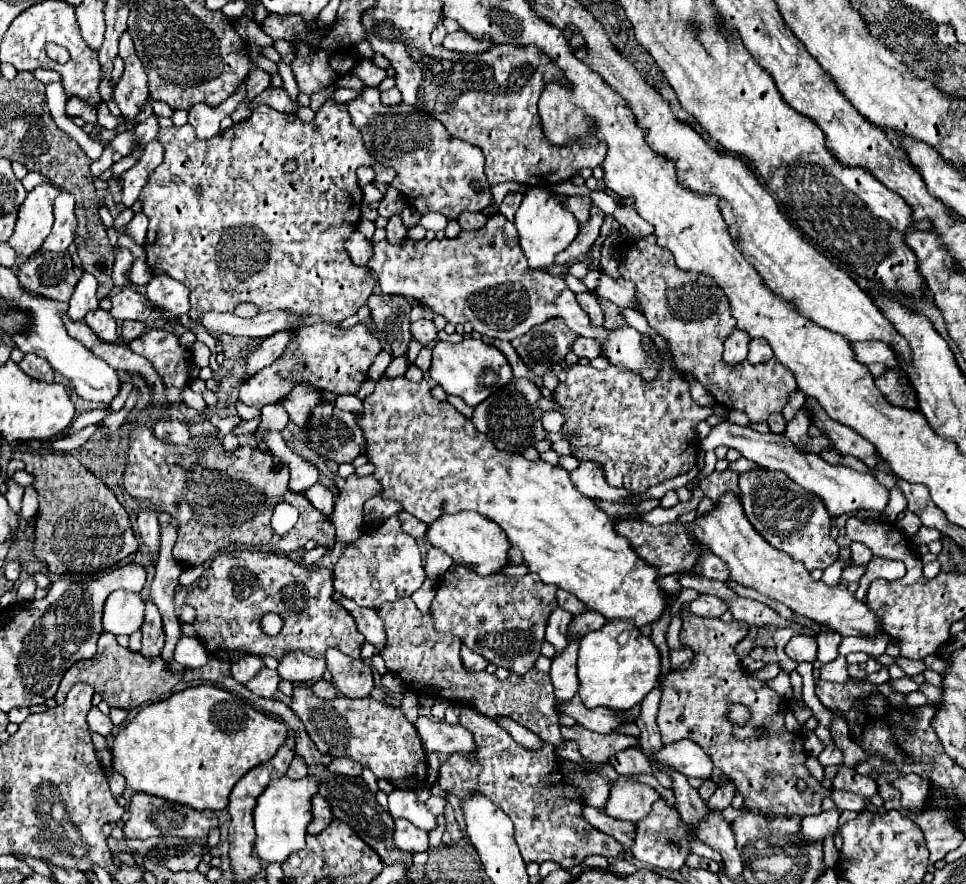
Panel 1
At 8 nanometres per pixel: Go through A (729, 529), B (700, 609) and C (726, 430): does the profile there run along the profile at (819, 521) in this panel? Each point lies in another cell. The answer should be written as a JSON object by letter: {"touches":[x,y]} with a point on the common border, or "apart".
{"A":{"touches":[768,541]},"B":"apart","C":{"touches":[801,487]}}

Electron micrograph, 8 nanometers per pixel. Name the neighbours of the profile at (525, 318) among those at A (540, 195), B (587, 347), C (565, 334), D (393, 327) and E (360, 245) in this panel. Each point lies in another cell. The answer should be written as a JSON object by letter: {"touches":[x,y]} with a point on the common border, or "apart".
{"A":{"touches":[522,251]},"B":{"touches":[595,339]},"C":{"touches":[546,321]},"D":{"touches":[393,294]},"E":{"touches":[371,256]}}

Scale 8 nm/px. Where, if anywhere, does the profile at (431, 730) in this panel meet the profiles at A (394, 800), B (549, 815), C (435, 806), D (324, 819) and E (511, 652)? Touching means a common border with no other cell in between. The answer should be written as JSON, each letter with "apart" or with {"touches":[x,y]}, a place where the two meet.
{"A":"apart","B":{"touches":[472,740]},"C":"apart","D":"apart","E":"apart"}

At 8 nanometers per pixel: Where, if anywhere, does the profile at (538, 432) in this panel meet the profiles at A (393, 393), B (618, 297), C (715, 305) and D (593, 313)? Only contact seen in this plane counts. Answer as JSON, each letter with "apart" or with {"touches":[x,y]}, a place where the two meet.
{"A":{"touches":[491,440]},"B":"apart","C":"apart","D":"apart"}

